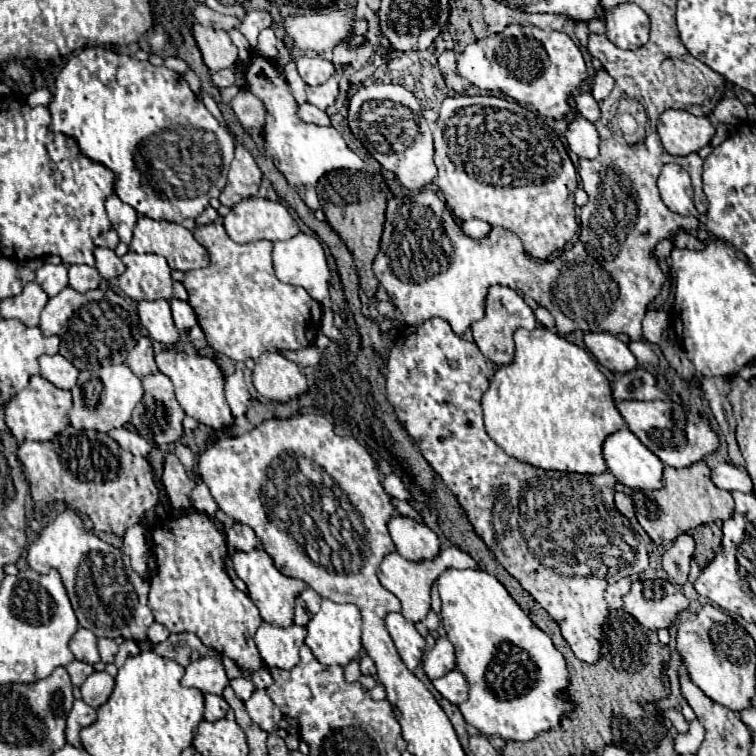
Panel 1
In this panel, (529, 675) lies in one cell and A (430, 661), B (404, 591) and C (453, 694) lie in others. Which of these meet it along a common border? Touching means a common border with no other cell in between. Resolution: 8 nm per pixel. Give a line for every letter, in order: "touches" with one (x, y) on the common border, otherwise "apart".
A: touches (454, 648)
B: touches (456, 568)
C: touches (466, 682)

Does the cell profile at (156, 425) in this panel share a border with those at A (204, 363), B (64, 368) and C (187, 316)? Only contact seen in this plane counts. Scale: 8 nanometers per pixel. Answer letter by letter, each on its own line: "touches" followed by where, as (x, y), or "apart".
A: touches (173, 391)
B: apart
C: apart

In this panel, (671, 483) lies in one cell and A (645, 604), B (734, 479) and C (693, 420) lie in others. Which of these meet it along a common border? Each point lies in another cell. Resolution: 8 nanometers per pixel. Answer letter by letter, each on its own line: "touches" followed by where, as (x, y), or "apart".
A: apart
B: touches (716, 485)
C: touches (683, 467)

